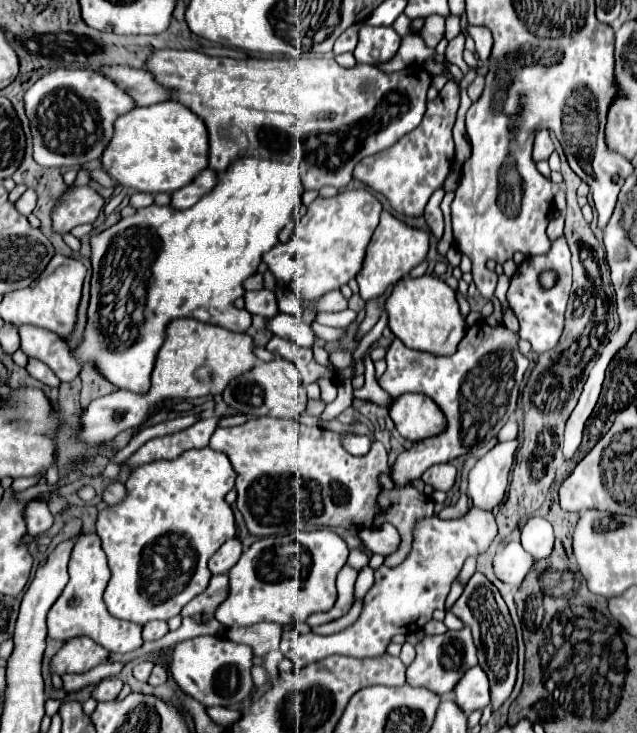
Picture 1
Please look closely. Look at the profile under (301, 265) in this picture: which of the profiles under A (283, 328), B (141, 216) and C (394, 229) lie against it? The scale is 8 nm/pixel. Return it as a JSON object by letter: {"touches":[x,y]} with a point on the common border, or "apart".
{"A":{"touches":[303,320]},"B":{"touches":[268,250]},"C":{"touches":[368,243]}}

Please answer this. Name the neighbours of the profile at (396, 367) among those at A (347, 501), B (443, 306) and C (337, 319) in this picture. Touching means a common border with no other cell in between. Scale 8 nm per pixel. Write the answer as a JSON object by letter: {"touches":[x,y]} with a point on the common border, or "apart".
{"A":{"touches":[403,485]},"B":{"touches":[431,352]},"C":"apart"}

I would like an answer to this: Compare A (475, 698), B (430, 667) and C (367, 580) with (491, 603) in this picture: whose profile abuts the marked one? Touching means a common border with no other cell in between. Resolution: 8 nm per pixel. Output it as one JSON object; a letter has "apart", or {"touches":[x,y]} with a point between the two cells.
{"A":{"touches":[488,681]},"B":{"touches":[472,642]},"C":"apart"}

